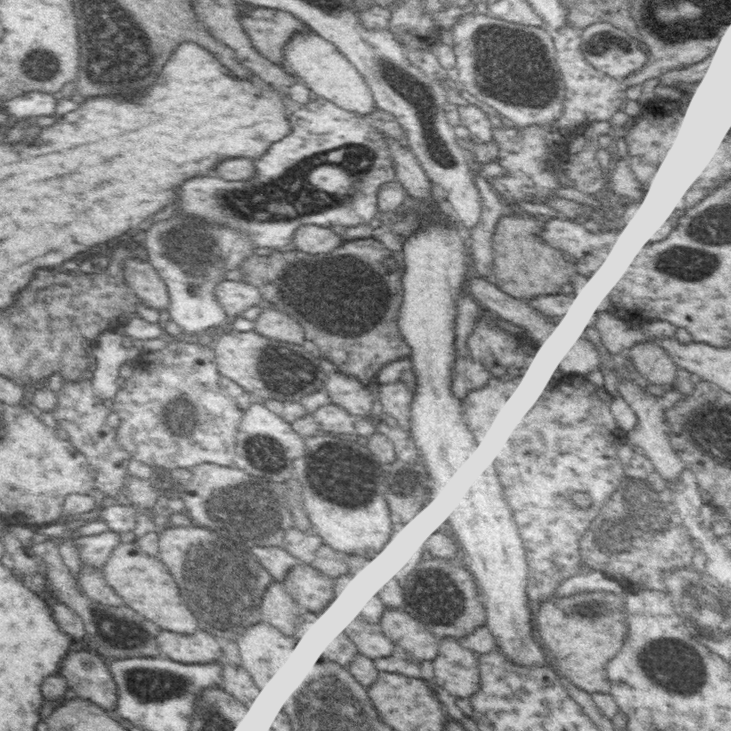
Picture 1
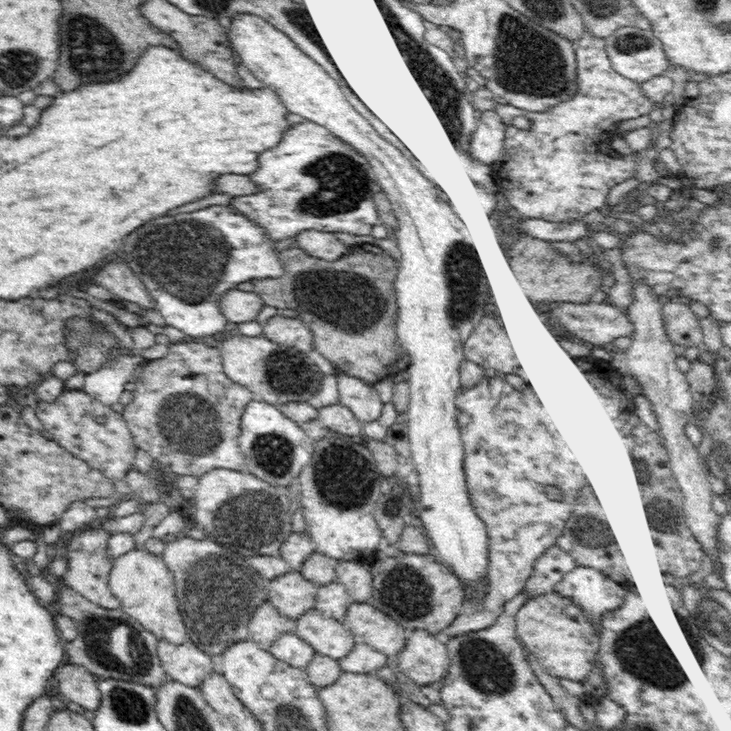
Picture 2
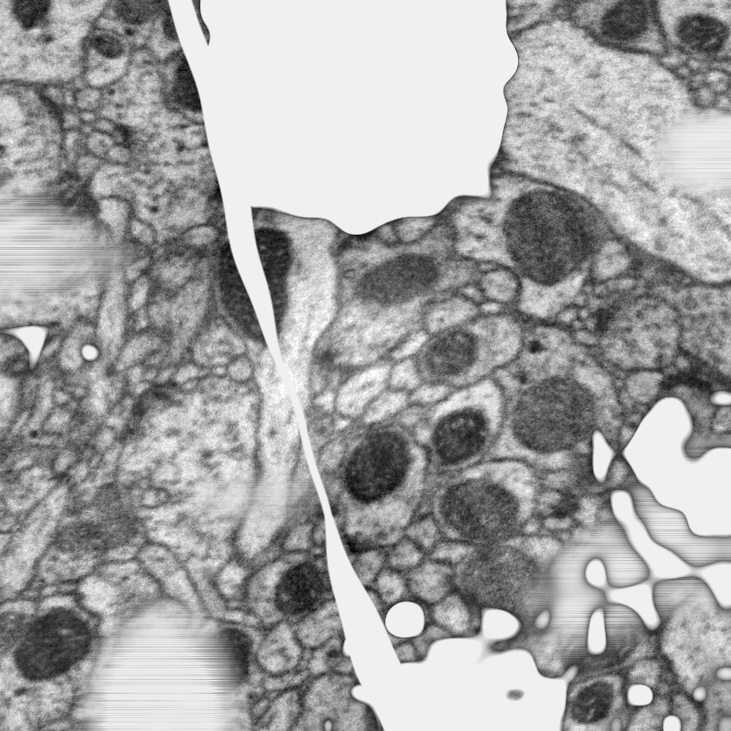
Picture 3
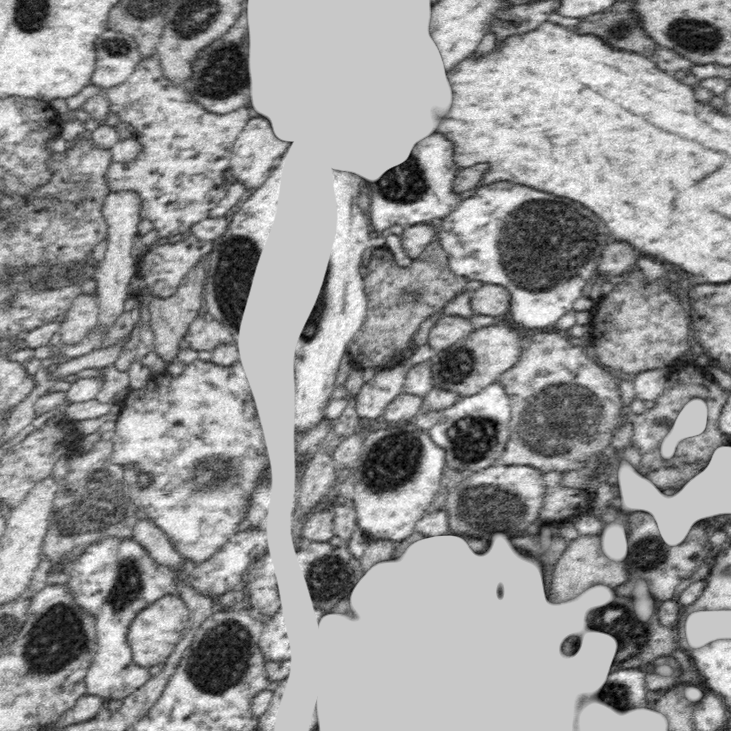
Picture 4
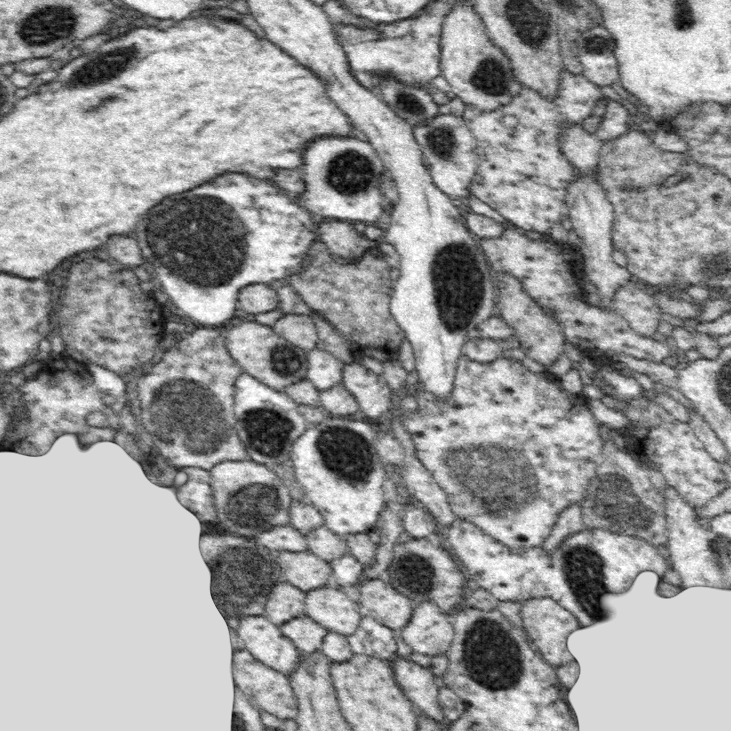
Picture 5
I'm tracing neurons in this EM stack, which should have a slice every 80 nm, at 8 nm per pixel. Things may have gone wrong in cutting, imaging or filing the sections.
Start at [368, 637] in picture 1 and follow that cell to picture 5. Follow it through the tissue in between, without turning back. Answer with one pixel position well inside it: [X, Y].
[336, 613]

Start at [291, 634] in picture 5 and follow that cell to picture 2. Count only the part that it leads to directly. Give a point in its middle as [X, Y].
[290, 648]

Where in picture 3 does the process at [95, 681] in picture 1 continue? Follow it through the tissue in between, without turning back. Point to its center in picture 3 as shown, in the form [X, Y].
[642, 678]

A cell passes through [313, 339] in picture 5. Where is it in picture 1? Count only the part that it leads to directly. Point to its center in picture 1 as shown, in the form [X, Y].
[276, 326]

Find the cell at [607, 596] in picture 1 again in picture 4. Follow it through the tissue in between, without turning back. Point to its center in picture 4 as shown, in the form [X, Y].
[153, 633]

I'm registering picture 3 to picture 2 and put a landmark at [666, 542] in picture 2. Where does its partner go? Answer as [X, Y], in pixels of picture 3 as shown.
[65, 559]

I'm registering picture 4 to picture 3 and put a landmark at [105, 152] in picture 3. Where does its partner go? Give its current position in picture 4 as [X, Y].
[107, 153]

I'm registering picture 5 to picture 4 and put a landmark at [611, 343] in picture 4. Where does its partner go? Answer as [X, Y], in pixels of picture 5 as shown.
[140, 342]

